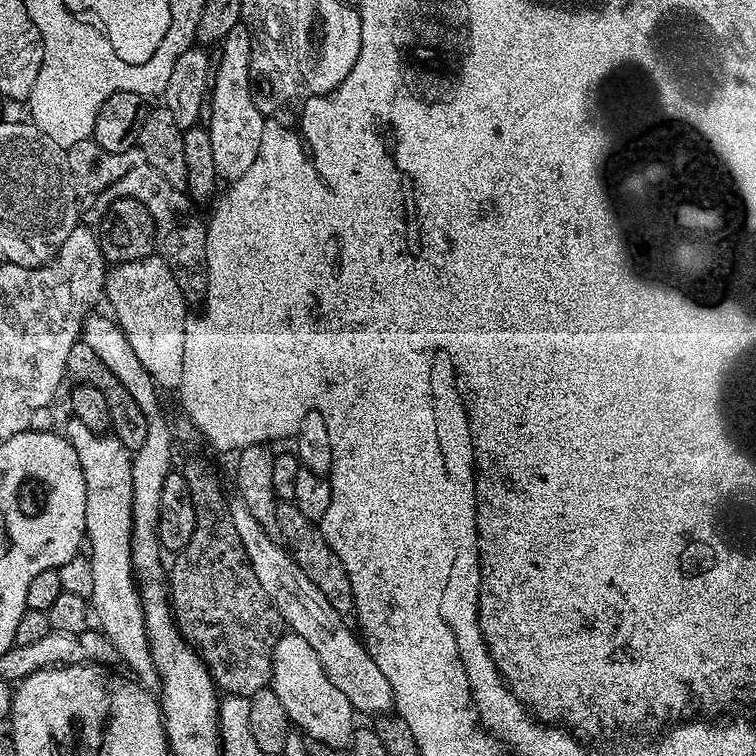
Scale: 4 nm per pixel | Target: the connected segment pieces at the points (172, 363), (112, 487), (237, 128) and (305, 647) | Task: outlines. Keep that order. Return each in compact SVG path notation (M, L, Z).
M159 254L146 258L138 258L134 262L117 264L107 269L104 277L104 291L107 299L112 299L114 319L126 334L134 354L138 354L138 362L146 366L150 378L161 389L179 389L184 383L182 374L182 350L186 342L186 326L190 319L189 305L182 298L182 290L178 290L178 282L174 282L174 274L170 274L170 266Z
M75 418L63 425L63 435L68 437L78 462L82 462L82 478L86 478L86 526L82 529L86 544L92 547L93 593L89 596L97 627L117 647L127 671L141 687L157 691L160 672L153 664L148 635L145 630L144 606L141 602L136 573L132 571L132 503L134 482L131 463L120 464L122 449L112 434L90 430Z
M243 23L236 24L234 30L230 30L230 34L220 41L218 51L220 60L218 56L210 81L210 111L206 116L206 127L214 150L217 177L231 182L242 178L242 174L250 170L254 158L258 158L266 117L258 107L252 83L252 32Z
M285 631L274 646L270 686L274 694L278 694L278 702L282 702L282 710L286 710L289 721L307 739L326 742L326 746L337 750L347 749L354 731L352 706L326 676L313 647L292 631Z

